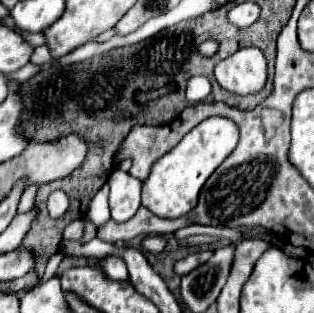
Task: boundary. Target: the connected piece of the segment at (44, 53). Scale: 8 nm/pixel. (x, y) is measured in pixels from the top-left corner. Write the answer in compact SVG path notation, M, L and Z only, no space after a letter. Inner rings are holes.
M40 45L40 47L34 49L30 61L36 63L36 65L44 65L44 63L50 61L50 59L52 59L52 55L50 55L50 47L48 47L48 45Z

